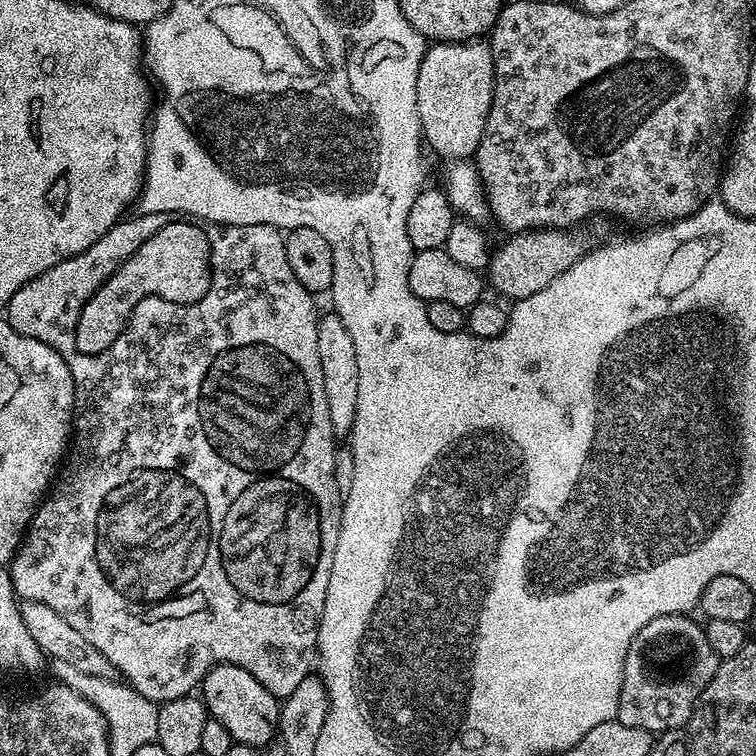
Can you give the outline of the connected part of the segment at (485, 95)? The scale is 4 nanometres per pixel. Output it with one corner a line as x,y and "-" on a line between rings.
436,42
425,51
422,58
422,66
418,70
418,118
420,119
420,131
422,140
425,145
428,144
440,156
445,156
445,161
455,162
457,160
468,160
475,157
478,146
482,142
482,134
486,126
486,118
490,114
490,106
492,105
492,91
494,90
494,82
496,81
496,61
492,58
492,49
484,42
465,42
462,44
445,44

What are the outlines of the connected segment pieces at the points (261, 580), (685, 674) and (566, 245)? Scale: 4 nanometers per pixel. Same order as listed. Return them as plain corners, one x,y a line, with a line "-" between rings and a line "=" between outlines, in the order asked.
166,212
135,215
117,220
112,229
102,234
94,246
82,250
82,254
50,266
50,270
38,274
38,278
23,284
14,298
10,298
6,309
8,325
18,330
18,334
46,342
46,346
63,354
76,387
74,435
70,440
76,453
67,457
62,474
55,477
50,491
32,515
28,531
10,565
12,589
21,601
42,602
50,606
63,621
70,622
86,642
100,650
115,671
138,690
138,694
142,694
142,698
150,698
156,704
195,693
203,685
204,675
215,664
242,666
242,670
250,670
270,694
283,698
294,694
302,678
309,676
314,668
316,635
320,629
326,590
330,586
330,570
334,566
334,550
338,546
338,530
344,513
342,484
336,481
338,437
330,422
326,386
322,386
322,366
318,358
318,311
312,301
315,299
313,293
294,278
294,270
290,270
280,228
265,224
208,224
206,229
212,245
212,285
205,297
190,305
175,305
156,296
144,297
134,307
119,338
105,352
84,356
75,348
75,328
87,300
148,238
170,221
=
666,614
654,618
654,622
646,622
638,634
634,634
634,642
630,642
630,650
624,663
624,677
618,698
616,719
622,726
634,726
638,730
646,730
653,734
680,730
692,717
696,699
706,690
710,678
718,670
721,657
710,646
710,638
703,627
700,628
688,614
=
532,229
529,232
515,233
489,257
486,276
489,285
510,300
524,299
545,289
558,276
570,270
574,262
588,255
590,243
584,230

